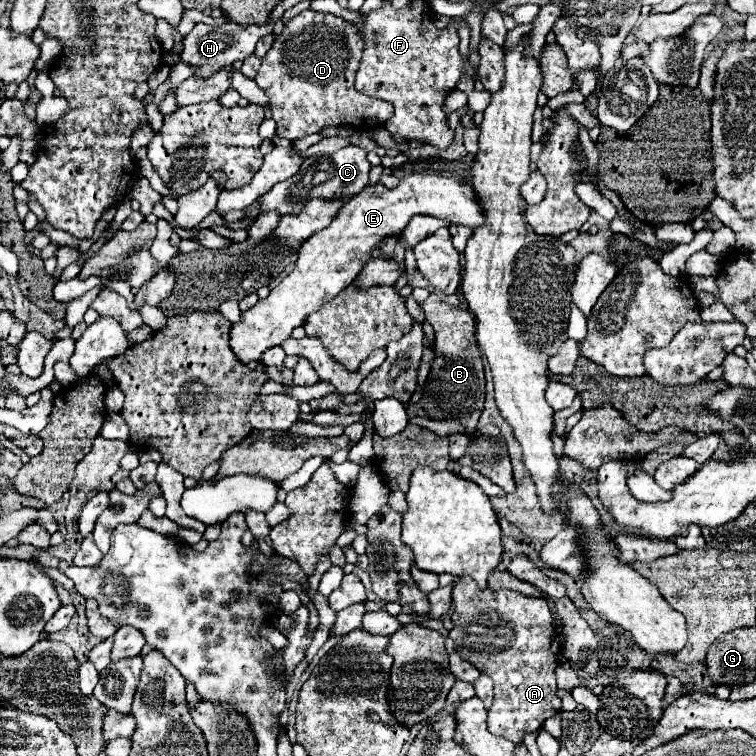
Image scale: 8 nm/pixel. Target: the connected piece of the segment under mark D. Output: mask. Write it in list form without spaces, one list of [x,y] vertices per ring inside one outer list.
[[[304,10],[298,16],[290,18],[284,30],[274,38],[272,48],[262,58],[262,66],[254,78],[254,82],[268,94],[272,118],[276,120],[276,134],[288,140],[300,140],[308,134],[320,132],[324,126],[350,126],[354,130],[370,130],[386,124],[386,120],[394,114],[392,104],[360,94],[354,88],[354,74],[360,66],[360,58],[364,52],[364,38],[356,30],[354,24],[346,22],[340,16]]]

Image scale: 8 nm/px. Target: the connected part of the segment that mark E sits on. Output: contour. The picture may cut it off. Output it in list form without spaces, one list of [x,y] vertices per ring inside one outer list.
[[[410,174],[402,178],[394,190],[382,184],[366,186],[340,208],[340,214],[336,214],[330,226],[312,234],[300,246],[296,268],[270,292],[270,296],[260,300],[252,310],[242,312],[240,322],[232,324],[230,348],[234,356],[240,362],[254,362],[260,360],[268,348],[280,346],[286,338],[290,338],[296,326],[302,326],[312,312],[334,300],[360,274],[362,266],[370,258],[372,248],[380,246],[386,236],[400,234],[416,214],[444,218],[450,224],[470,228],[484,222],[472,186],[458,184],[452,178],[436,174]]]

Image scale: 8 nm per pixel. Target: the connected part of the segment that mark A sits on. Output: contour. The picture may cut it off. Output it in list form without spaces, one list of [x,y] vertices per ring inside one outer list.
[[[468,576],[460,578],[454,586],[452,602],[454,628],[450,634],[464,634],[460,656],[494,682],[494,704],[488,710],[488,730],[494,736],[520,744],[524,734],[540,730],[546,718],[560,712],[554,674],[560,638],[554,630],[548,604],[544,598],[524,596],[514,590],[480,588]]]

